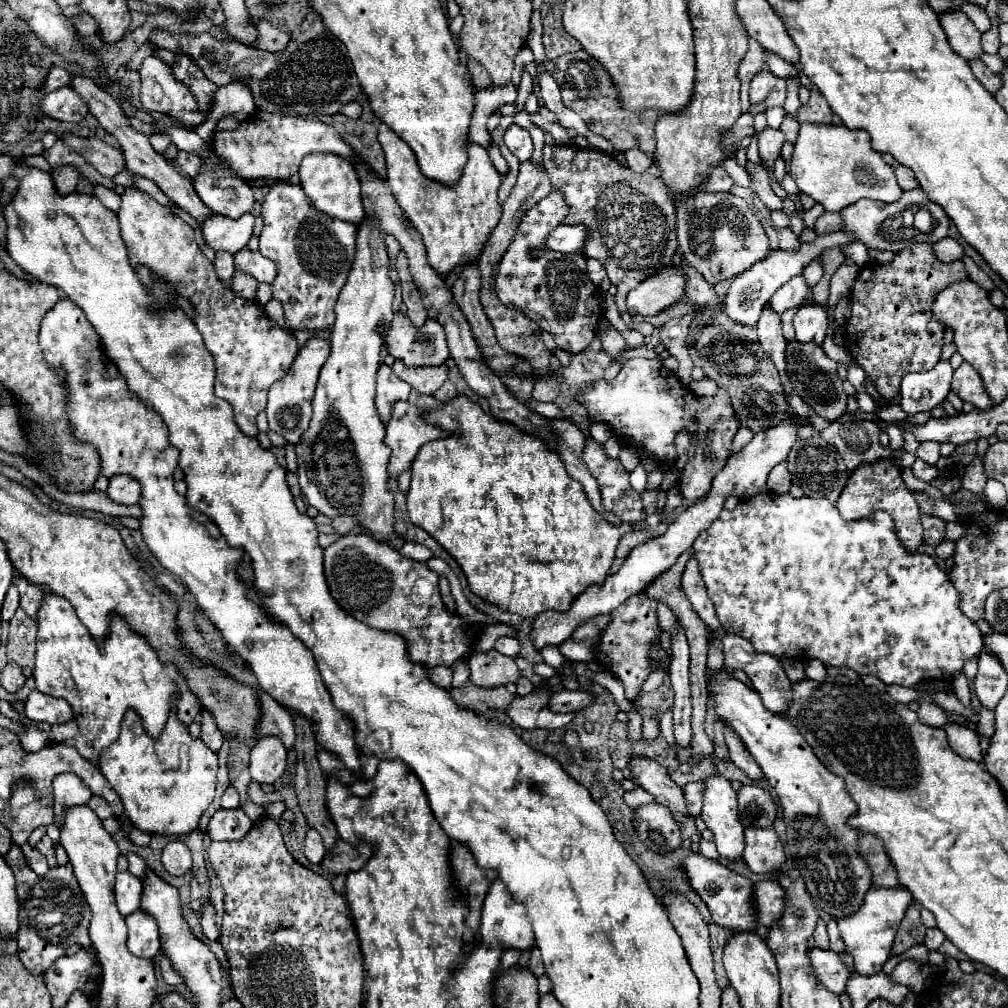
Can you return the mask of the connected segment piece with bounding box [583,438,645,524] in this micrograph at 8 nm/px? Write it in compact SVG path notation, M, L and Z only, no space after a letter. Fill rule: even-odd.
M585 438L583 460L599 482L603 508L607 508L607 512L615 512L615 516L621 516L623 522L637 524L645 516L645 510L641 494L631 488L629 472L623 464L619 460L611 460L603 444L597 444L591 438Z

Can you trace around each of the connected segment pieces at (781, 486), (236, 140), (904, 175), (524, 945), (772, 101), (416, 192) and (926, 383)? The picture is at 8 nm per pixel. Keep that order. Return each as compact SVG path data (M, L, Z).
M781 462L771 470L771 474L767 478L767 488L775 494L785 494L789 490L789 486L791 486L791 476L787 472L787 464Z
M257 110L235 130L215 134L211 138L211 146L215 148L215 154L219 154L245 180L289 180L297 174L299 164L307 154L337 154L355 162L355 150L331 124L303 120L299 116L283 116L281 112L271 114Z
M897 166L895 174L897 174L897 182L899 182L899 186L901 186L903 190L913 190L913 188L919 186L915 174L913 174L907 166Z
M497 878L483 900L481 912L481 942L487 946L527 950L533 944L533 932L527 922L527 908L515 900L505 884Z
M777 80L775 88L769 92L767 100L763 100L763 106L783 106L785 104L785 80Z
M379 124L377 140L385 152L387 162L387 184L395 192L397 204L403 208L407 218L413 222L417 232L423 238L427 248L427 260L437 270L437 274L447 276L465 256L473 262L493 228L501 218L501 206L497 202L497 190L501 184L501 174L489 160L489 154L483 146L467 142L467 164L459 182L447 186L437 180L431 180L421 174L419 164L413 162L413 150L403 142L387 124Z
M937 362L937 366L929 372L903 376L899 390L901 410L907 414L917 414L939 406L951 388L951 376L953 368L949 362Z

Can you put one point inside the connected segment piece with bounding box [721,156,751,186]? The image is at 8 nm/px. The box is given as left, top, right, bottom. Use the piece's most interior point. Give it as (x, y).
(740, 176)

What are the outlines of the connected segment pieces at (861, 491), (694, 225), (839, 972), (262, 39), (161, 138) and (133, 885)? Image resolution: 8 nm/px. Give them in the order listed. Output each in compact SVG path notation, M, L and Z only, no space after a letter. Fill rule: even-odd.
M883 458L875 464L861 464L849 474L849 480L835 504L845 520L861 520L877 510L885 510L895 520L895 530L907 552L915 552L923 544L923 526L919 520L919 506L913 492L901 480L901 468L891 460Z
M691 192L687 200L675 200L677 240L683 258L711 284L737 276L769 254L769 242L761 222L739 196L729 192Z
M811 948L807 952L807 958L811 960L817 980L823 986L827 986L827 990L831 990L833 994L841 994L845 990L845 982L849 978L849 968L839 962L835 952Z
M257 20L253 22L255 30L257 30L257 50L269 50L269 52L279 52L287 46L289 42L289 34L279 32L271 22L267 20Z
M153 134L149 137L149 140L153 149L160 154L163 154L171 143L170 137L166 134Z
M117 872L115 878L115 898L117 898L117 908L123 916L129 916L139 908L141 900L141 880L133 876L131 872Z

